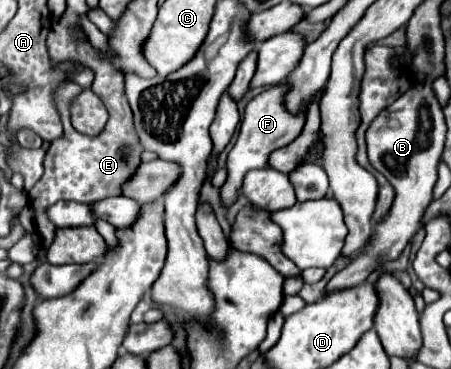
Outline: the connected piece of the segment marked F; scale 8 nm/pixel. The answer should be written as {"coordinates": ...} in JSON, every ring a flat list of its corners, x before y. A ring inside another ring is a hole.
{"coordinates":[[275,85,275,87,267,89,265,93,257,95,255,99,251,99,247,103,237,143,233,145,233,149,229,151,229,157,227,157,227,181,221,187,221,205,223,207,231,207,237,201,237,197,241,193,243,177,245,177,247,171,269,167,269,155,271,155,271,151,289,145,299,135,299,131,303,129,305,115,303,113,301,115,291,115,283,107,285,93,287,93,287,89,283,85]]}

